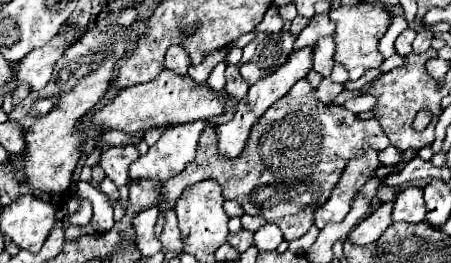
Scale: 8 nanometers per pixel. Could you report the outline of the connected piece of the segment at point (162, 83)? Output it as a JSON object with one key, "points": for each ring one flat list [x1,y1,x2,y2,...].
{"points":[[164,69,154,81,122,89,114,101,94,113,92,121,94,125,126,133,136,133,140,129,150,129,158,125,206,121,208,117,224,113,224,95,226,93,216,93,214,89,210,89,208,83,196,83,190,75,182,77,170,69]]}

